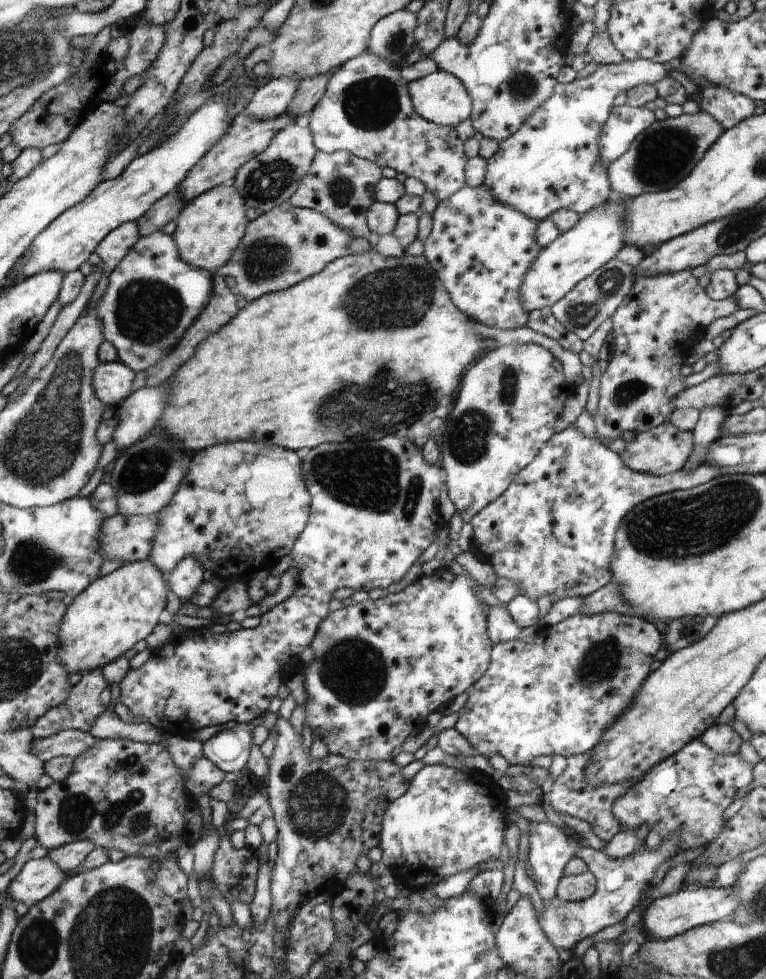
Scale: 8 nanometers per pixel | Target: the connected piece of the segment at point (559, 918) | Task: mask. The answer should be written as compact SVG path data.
M671 833L663 839L661 847L656 851L645 850L637 856L625 856L621 859L607 857L602 850L597 851L590 846L580 847L575 856L581 858L588 867L588 871L595 875L598 881L597 890L590 899L582 902L565 902L557 896L549 901L536 899L535 910L538 914L539 924L548 936L548 940L557 950L572 952L584 938L594 936L598 930L614 926L616 922L623 921L628 913L638 906L642 898L642 890L651 883L656 870L660 870L662 862L669 860L678 852L679 839Z

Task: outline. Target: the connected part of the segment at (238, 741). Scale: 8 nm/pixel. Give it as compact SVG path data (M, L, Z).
M242 723L240 728L223 729L217 732L202 743L203 756L225 773L240 773L240 770L247 768L246 764L253 743L254 727L250 724L250 730L248 730L249 724Z

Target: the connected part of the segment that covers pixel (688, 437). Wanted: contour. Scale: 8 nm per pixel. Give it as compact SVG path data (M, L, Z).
M669 419L661 425L652 427L647 431L635 433L634 439L625 442L625 448L619 454L628 465L628 468L641 473L650 473L656 476L675 473L683 468L694 446L692 432L677 429Z

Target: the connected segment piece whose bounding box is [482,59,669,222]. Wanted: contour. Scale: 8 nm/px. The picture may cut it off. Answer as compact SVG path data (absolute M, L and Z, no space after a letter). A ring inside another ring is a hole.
M650 59L622 61L618 64L598 65L596 71L585 78L559 85L554 94L538 108L510 139L499 142L497 154L486 159L486 172L482 186L490 189L497 201L524 213L535 221L543 221L560 209L568 209L585 215L592 208L604 205L614 195L610 187L607 165L600 160L600 139L603 128L614 106L612 102L619 92L632 90L639 84L655 84L669 76L662 63Z

